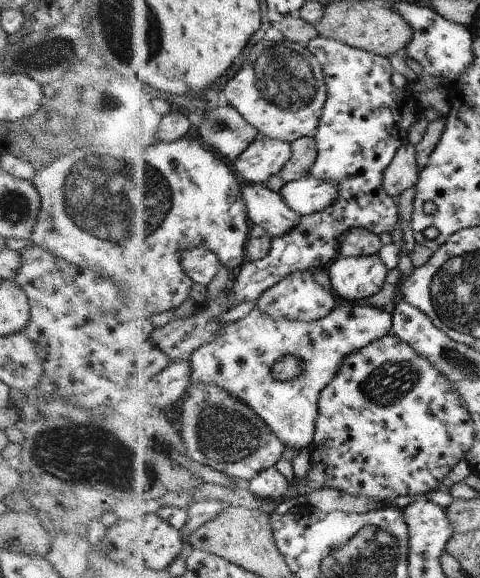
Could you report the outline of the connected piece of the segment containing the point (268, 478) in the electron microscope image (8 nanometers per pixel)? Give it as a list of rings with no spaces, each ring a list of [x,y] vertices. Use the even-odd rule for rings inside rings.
[[[276,467],[267,469],[249,482],[249,488],[256,497],[271,502],[287,499],[291,495],[292,487],[288,477]]]

